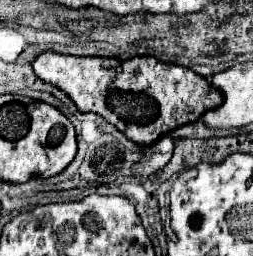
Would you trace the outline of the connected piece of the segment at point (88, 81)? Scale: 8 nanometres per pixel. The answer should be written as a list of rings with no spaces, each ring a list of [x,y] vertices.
[[[43,52],[33,60],[33,70],[41,80],[67,92],[79,112],[95,112],[133,142],[147,146],[157,142],[163,134],[199,120],[205,112],[223,102],[223,94],[203,76],[153,56],[135,56],[117,62],[115,58],[79,58]]]

